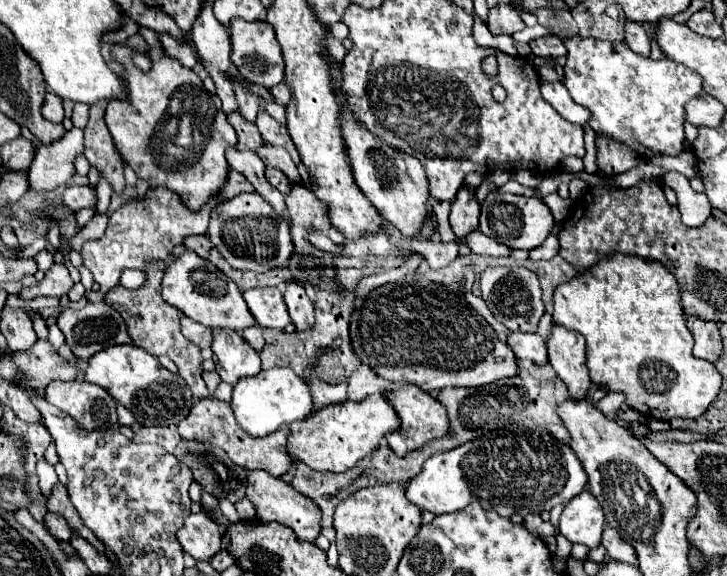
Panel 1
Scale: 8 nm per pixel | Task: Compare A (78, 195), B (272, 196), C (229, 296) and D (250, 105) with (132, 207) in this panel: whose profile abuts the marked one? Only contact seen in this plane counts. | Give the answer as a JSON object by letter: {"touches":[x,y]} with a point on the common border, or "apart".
{"A":"apart","B":{"touches":[243,176]},"C":{"touches":[175,255]},"D":"apart"}

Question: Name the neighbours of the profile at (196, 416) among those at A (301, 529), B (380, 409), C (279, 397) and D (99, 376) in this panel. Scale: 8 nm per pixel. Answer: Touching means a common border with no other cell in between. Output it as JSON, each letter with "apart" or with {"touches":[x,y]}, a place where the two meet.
{"A":{"touches":[264,471]},"B":{"touches":[286,444]},"C":{"touches":[246,430]},"D":{"touches":[187,415]}}

